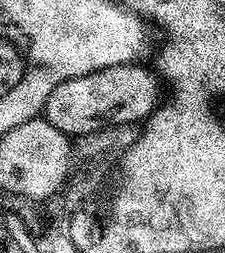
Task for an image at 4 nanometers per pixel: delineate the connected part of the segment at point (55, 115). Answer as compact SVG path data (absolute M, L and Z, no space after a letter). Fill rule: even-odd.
M122 63L119 67L106 67L57 85L57 89L53 89L47 98L45 118L68 137L93 133L105 126L138 124L146 120L160 102L160 84L152 72L151 76L145 68L139 66Z

